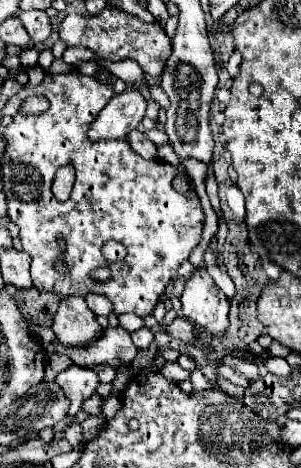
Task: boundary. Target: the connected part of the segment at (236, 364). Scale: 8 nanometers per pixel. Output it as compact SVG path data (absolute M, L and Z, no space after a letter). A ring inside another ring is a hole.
M226 356L226 360L222 360L222 364L228 364L228 366L232 366L236 372L244 374L244 376L246 376L246 378L250 378L250 380L256 380L256 378L260 378L260 374L258 374L258 368L256 368L256 364L254 364L252 360L238 360L236 356Z

